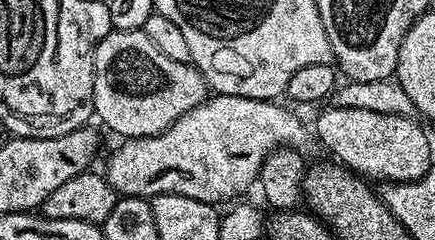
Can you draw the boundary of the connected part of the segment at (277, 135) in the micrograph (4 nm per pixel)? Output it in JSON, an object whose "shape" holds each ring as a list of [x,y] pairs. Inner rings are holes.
{"shape":[[[214,94],[192,108],[192,112],[180,116],[180,120],[176,120],[164,132],[147,138],[125,139],[121,143],[123,146],[107,160],[104,176],[118,195],[127,198],[149,200],[157,194],[179,194],[211,204],[241,199],[245,195],[242,193],[257,183],[260,168],[272,151],[279,148],[302,148],[306,142],[306,130],[301,120],[292,111],[278,105],[282,104],[274,100],[261,102],[244,96]]]}

